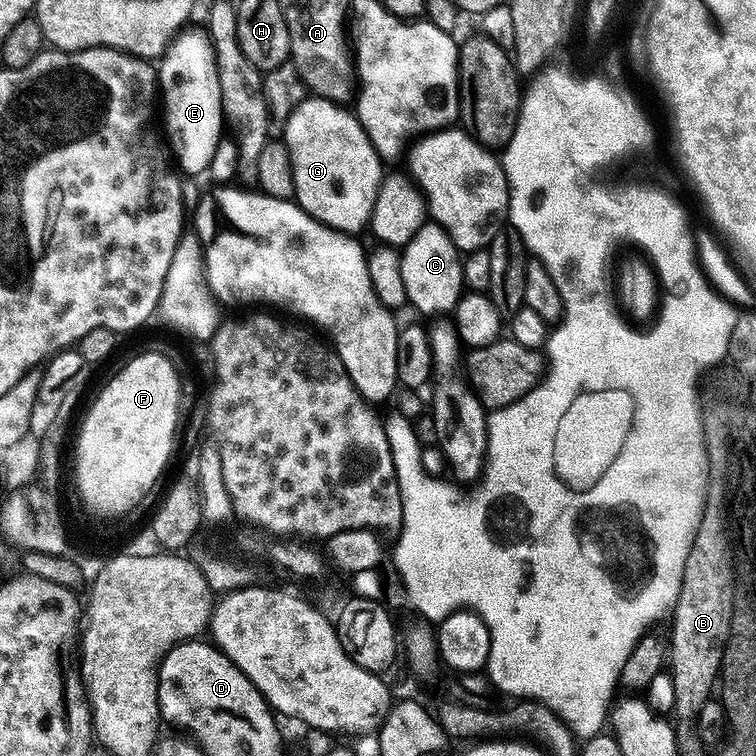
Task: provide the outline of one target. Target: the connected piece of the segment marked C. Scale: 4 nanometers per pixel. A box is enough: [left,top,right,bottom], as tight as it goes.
[400,222,464,314]

